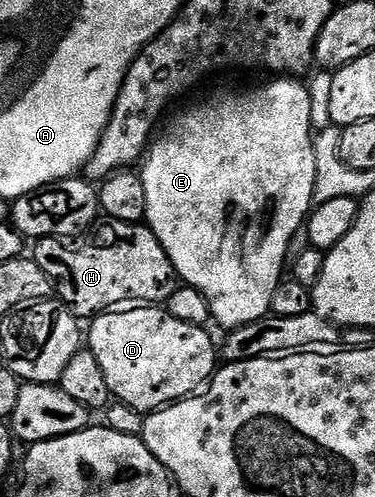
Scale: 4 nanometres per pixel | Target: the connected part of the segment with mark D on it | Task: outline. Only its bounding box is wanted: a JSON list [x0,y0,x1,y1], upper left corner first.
[87,307,219,415]

